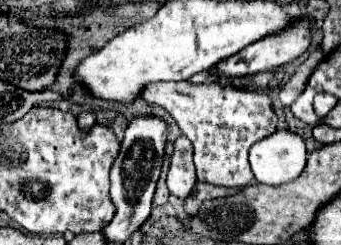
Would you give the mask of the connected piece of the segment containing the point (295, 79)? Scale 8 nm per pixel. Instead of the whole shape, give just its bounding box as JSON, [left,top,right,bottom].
[279,48,325,106]

